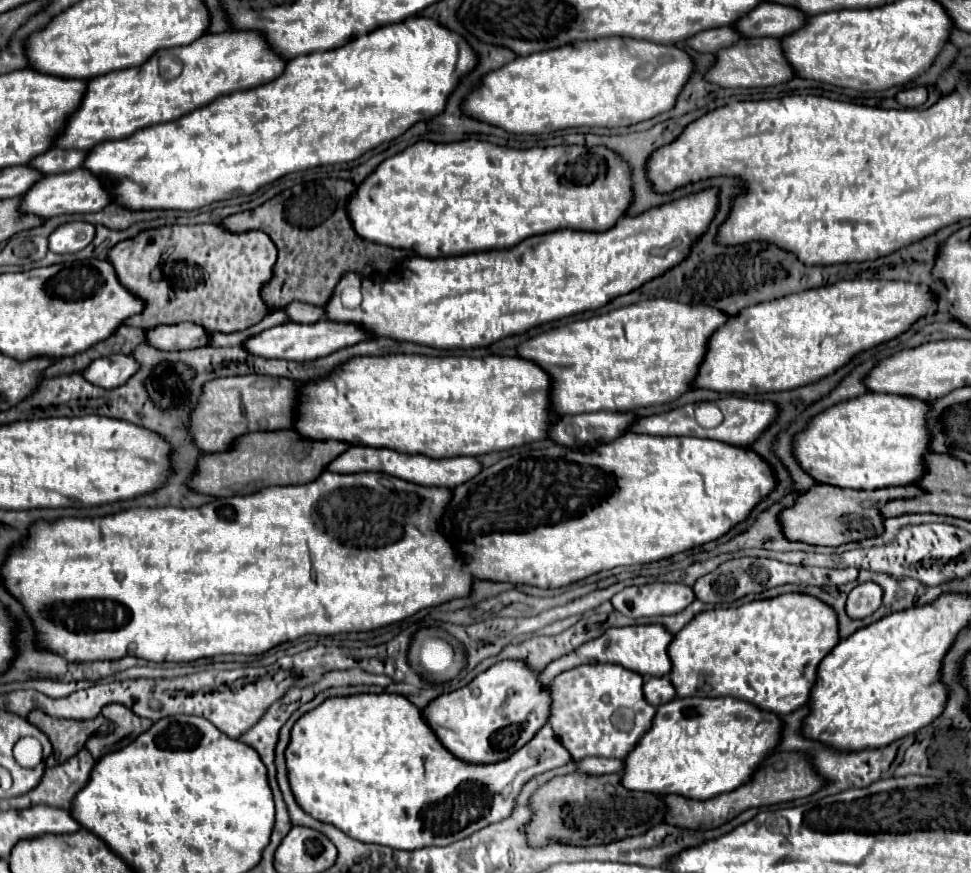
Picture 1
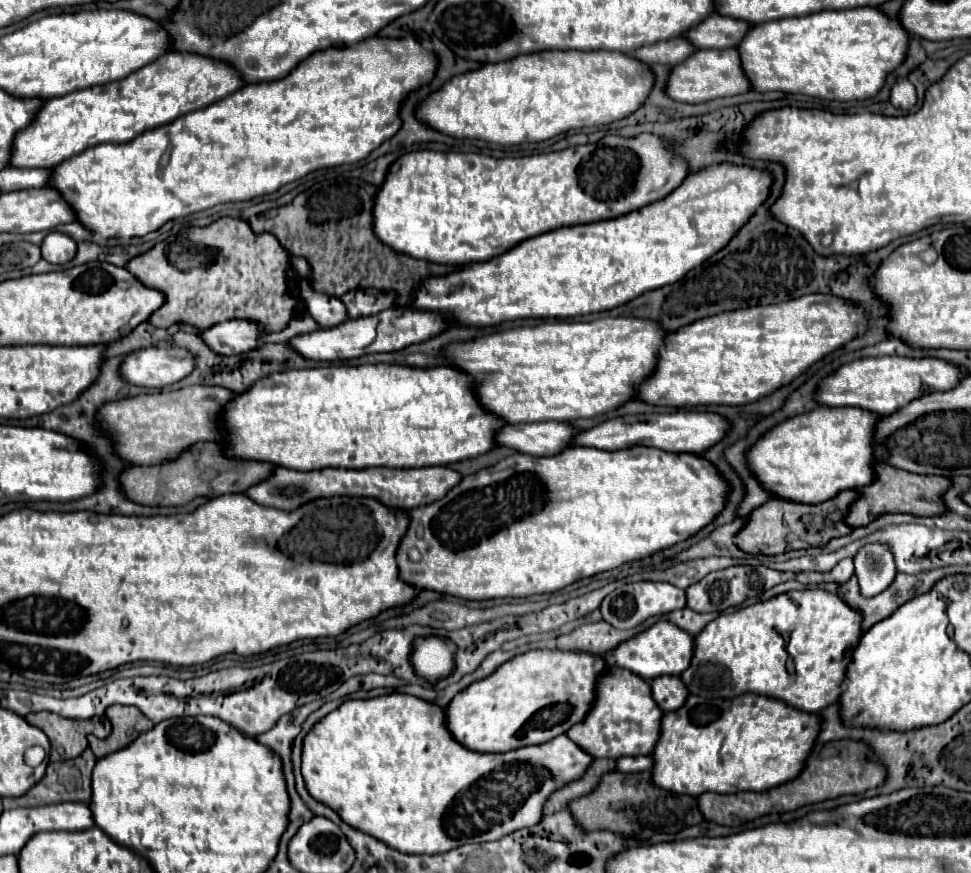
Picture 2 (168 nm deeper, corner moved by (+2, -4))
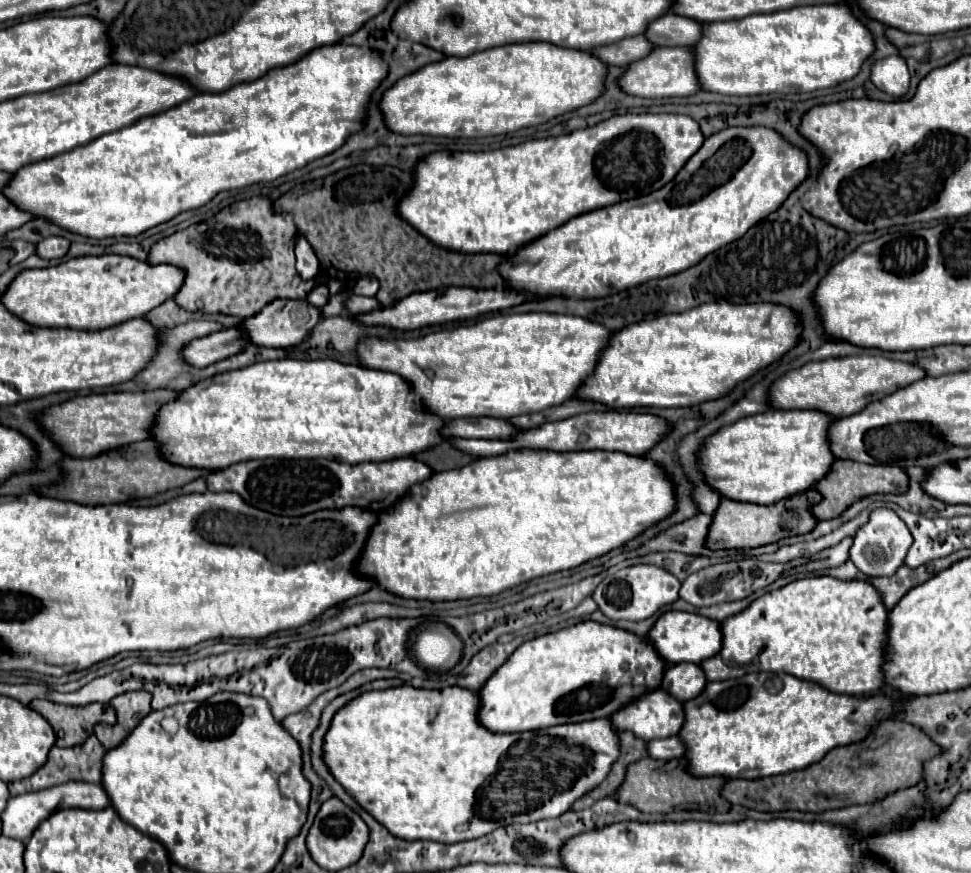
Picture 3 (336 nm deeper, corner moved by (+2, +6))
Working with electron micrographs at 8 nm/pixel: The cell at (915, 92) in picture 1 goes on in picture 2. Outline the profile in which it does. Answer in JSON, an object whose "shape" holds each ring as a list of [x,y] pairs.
{"shape":[[[900,79],[890,93],[890,103],[898,109],[912,109],[916,105],[918,97],[916,97],[916,89],[908,79]]]}

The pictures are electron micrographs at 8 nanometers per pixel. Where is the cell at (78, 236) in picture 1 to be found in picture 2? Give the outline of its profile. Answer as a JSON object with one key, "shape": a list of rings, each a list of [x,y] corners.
{"shape":[[[52,231],[46,235],[46,239],[42,241],[40,247],[42,247],[42,257],[46,261],[62,265],[62,263],[68,263],[74,259],[78,245],[76,245],[76,241],[68,239],[68,235]]]}

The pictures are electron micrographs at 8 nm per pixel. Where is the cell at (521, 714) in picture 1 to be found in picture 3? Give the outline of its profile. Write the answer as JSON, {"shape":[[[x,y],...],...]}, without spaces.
{"shape":[[[582,621],[522,643],[498,669],[498,673],[494,673],[494,677],[480,689],[480,723],[494,733],[516,733],[610,717],[616,709],[622,709],[640,695],[658,689],[664,667],[666,661],[660,659],[646,637],[638,637],[612,625]]]}

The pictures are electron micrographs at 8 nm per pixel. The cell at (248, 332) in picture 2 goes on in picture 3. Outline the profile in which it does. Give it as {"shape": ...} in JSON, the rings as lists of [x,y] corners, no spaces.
{"shape":[[[276,299],[258,315],[244,321],[244,329],[248,329],[250,341],[262,347],[296,347],[300,345],[316,323],[322,319],[322,311],[308,301],[292,301],[292,299]]]}

